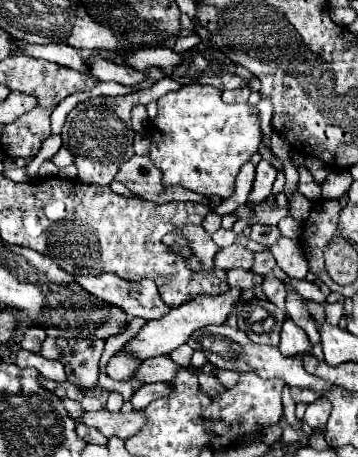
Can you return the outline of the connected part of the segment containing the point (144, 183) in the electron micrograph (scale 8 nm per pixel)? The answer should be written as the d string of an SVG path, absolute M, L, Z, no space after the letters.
M133 156L131 160L127 160L115 180L123 182L133 194L151 200L155 204L161 202L173 202L173 200L181 200L181 202L201 202L205 206L209 206L211 202L197 194L197 192L189 192L181 186L163 186L161 184L161 170L157 170L157 166L153 166L153 160L149 156Z

